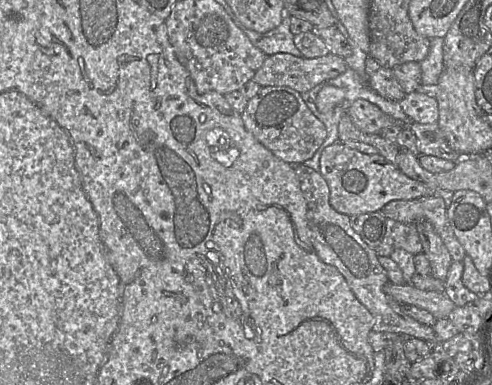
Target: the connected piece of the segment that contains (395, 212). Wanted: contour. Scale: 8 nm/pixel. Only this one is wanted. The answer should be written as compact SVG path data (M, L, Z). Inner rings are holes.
M431 195L412 200L393 200L381 213L387 219L410 224L419 220L429 221L442 239L453 261L463 261L465 249L458 241L447 218L447 207L442 197Z

